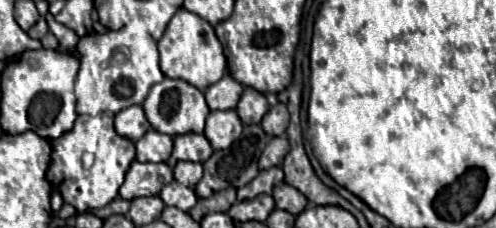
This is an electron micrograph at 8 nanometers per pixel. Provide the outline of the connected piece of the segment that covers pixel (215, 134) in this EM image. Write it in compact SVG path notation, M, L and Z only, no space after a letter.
M217 110L207 116L205 138L211 142L213 150L229 148L243 132L243 124L235 110Z

